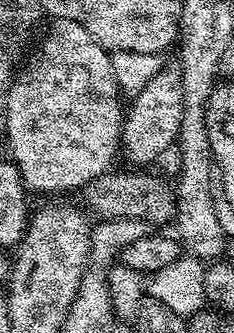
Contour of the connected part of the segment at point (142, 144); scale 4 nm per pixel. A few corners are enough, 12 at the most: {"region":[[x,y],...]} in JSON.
{"region":[[167,61],[129,99],[120,150],[135,167],[175,145],[182,67]]}

